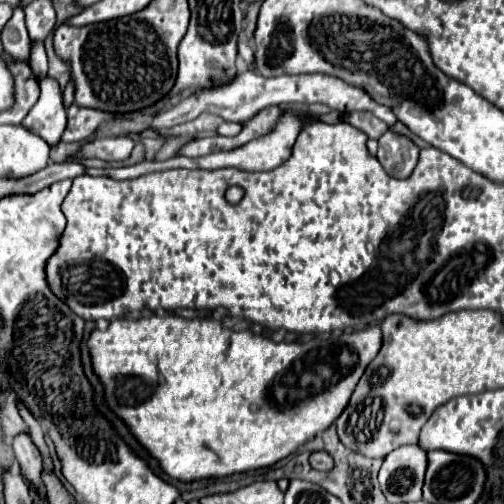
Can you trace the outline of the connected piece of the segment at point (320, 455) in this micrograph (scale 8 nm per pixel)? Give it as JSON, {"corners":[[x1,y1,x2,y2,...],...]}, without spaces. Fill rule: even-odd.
{"corners":[[324,450,312,452,310,454,310,466,316,470,322,470,322,472,328,472,328,470,332,470,332,458]]}

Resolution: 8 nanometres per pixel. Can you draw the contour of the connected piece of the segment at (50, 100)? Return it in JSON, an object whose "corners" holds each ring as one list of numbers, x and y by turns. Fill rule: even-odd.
{"corners":[[52,78,40,82,40,98,32,112,22,120,24,128,46,140,48,146,58,146,66,128,66,110,62,106,62,90]]}

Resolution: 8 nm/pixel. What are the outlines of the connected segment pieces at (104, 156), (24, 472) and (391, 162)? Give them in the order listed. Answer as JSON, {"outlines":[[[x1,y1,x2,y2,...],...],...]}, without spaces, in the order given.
{"outlines":[[[128,136,94,140,83,145,74,158,99,158,106,161,126,160,134,148,134,140]],[[16,436,14,446,14,458,18,464,18,472,28,484,30,492,34,492,40,498,46,498,46,488,42,482,42,456,34,442,28,436]],[[388,130,378,140,378,160,390,176,406,178,416,166,418,148,414,148,414,142,410,138]]]}

